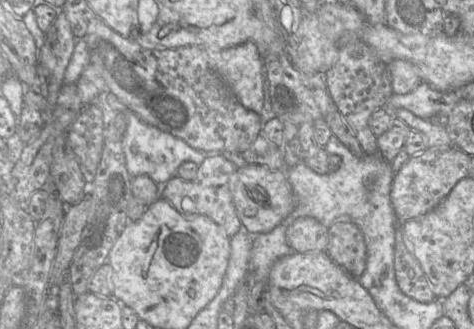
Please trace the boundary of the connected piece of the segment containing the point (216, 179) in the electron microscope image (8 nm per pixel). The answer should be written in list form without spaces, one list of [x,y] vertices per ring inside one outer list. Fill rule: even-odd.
[[[222,154],[207,155],[198,167],[195,179],[185,181],[178,176],[172,177],[166,182],[162,198],[182,215],[207,216],[231,239],[241,227],[229,186],[230,177],[237,169],[238,166]]]

